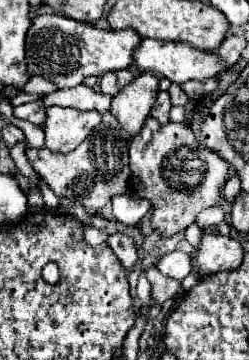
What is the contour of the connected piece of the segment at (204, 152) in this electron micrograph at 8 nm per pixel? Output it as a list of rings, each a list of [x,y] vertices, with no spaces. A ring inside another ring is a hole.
[[[152,117],[130,141],[130,171],[132,191],[152,203],[152,227],[164,239],[192,225],[200,211],[220,205],[220,189],[228,179],[228,163],[204,147],[190,127],[160,125]]]

